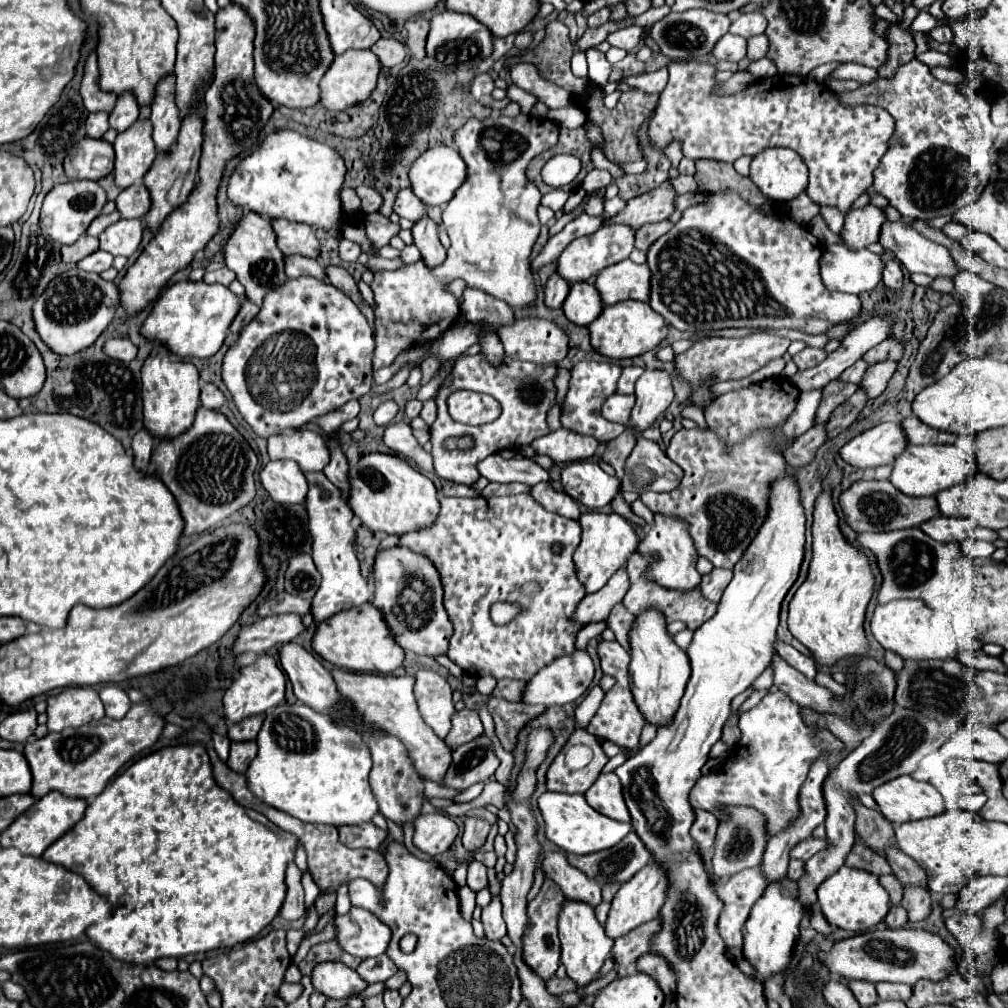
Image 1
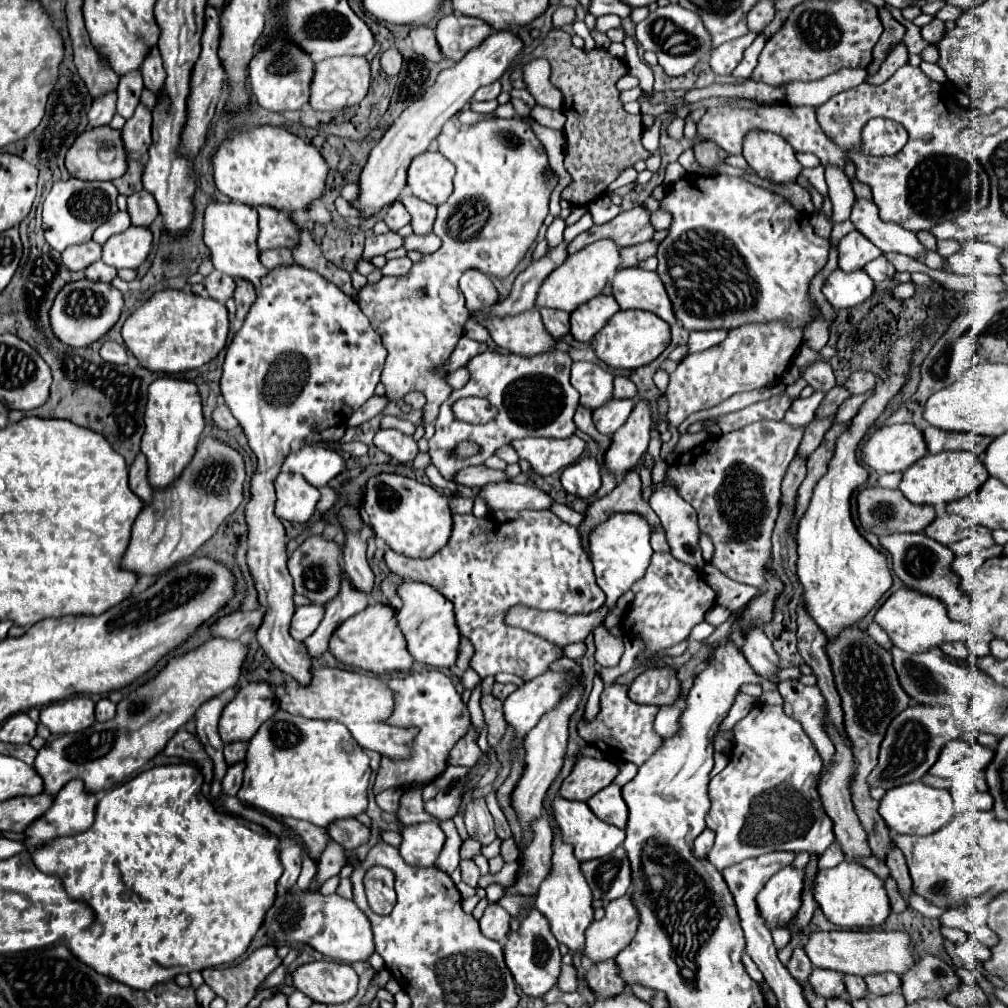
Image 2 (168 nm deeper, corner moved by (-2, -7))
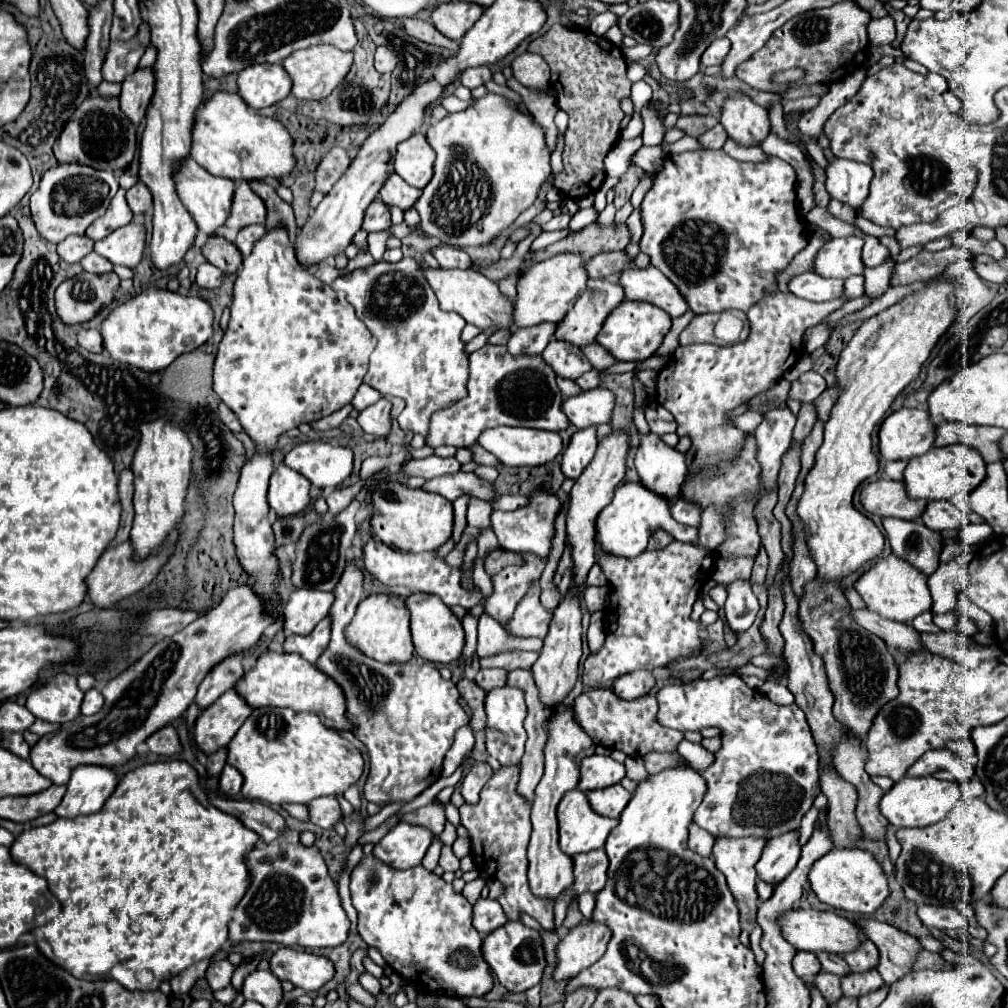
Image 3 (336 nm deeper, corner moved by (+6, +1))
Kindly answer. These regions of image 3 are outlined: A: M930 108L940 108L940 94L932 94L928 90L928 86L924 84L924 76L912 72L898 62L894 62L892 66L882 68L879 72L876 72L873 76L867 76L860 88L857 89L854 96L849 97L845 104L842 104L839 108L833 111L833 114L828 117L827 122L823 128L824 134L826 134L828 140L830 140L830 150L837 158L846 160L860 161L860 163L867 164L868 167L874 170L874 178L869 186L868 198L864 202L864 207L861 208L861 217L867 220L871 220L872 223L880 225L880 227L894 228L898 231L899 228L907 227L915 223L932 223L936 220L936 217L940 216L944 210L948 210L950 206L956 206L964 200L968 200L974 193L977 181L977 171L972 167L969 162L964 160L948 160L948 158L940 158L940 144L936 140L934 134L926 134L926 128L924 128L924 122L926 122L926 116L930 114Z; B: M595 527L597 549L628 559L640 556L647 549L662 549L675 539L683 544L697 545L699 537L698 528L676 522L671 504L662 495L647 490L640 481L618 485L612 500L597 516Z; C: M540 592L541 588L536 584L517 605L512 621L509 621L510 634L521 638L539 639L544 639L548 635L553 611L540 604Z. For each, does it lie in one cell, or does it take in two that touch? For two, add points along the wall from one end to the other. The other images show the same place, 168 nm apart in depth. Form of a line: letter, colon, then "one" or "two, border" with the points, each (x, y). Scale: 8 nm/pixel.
A: one
B: two, border (674, 539), (666, 531), (657, 528), (649, 536), (647, 548)
C: one

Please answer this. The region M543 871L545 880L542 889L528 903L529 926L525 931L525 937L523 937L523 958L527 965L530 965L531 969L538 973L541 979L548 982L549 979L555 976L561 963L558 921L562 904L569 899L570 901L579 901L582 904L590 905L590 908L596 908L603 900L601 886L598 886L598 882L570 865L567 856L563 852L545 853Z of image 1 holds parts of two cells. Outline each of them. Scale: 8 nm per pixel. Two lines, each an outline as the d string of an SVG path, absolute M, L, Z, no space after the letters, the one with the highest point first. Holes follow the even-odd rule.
M563 852L545 853L543 871L545 878L553 879L570 901L582 902L590 905L590 908L596 908L602 903L601 886L598 886L598 882L570 865Z
M545 878L541 888L540 893L528 903L529 926L525 931L525 937L523 937L523 958L527 965L530 965L531 969L538 973L541 979L548 982L549 979L555 976L561 963L558 921L562 904L567 901L567 898L553 879Z

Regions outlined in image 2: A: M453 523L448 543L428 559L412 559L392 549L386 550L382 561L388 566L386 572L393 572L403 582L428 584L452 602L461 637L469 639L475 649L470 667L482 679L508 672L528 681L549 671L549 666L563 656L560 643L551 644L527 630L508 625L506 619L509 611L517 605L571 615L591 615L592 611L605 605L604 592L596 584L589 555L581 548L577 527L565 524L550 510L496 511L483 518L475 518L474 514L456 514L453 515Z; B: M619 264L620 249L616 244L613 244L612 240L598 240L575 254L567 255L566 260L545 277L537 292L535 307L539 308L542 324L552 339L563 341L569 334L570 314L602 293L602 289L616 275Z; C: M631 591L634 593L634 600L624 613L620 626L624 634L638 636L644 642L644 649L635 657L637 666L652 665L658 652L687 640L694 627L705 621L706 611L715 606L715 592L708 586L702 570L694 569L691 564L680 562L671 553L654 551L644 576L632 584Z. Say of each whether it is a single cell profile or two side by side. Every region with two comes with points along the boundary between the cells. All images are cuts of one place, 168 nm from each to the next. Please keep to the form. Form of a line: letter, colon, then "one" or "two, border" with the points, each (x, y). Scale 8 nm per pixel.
A: one
B: two, border (539, 308), (563, 310), (569, 315)
C: one

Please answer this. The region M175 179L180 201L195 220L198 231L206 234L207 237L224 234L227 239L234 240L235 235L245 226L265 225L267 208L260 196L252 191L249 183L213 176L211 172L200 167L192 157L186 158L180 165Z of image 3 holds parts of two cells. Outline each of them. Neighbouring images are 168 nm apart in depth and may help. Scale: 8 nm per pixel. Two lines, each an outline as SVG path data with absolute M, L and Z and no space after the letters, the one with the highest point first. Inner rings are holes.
M192 157L186 158L180 165L175 179L180 201L195 220L198 231L206 234L207 237L223 235L229 212L232 210L233 192L236 190L235 181L229 180L228 177L213 176L211 172L200 167Z
M244 181L235 182L232 210L229 212L223 233L227 239L234 240L241 228L251 224L265 225L267 208L260 196L252 191L250 184Z

